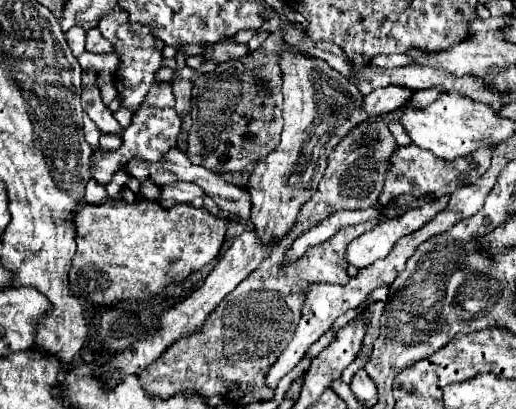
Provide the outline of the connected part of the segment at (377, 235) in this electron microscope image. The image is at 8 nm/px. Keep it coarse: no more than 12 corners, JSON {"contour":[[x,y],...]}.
{"contour":[[449,194],[399,218],[381,220],[347,246],[347,262],[365,268],[385,258],[401,236],[447,208]]}

